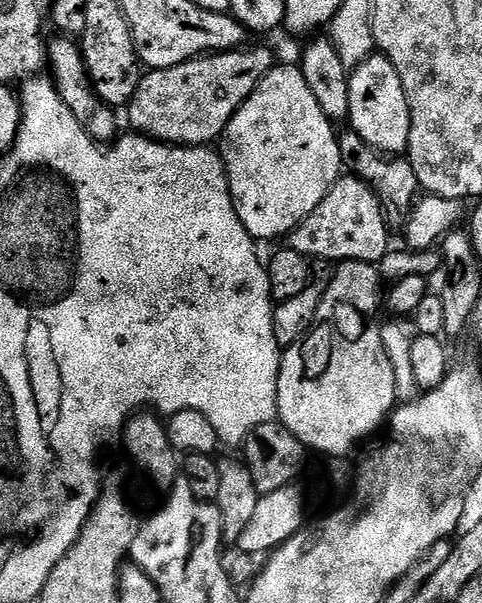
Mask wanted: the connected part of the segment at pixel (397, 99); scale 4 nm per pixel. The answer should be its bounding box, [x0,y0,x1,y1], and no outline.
[347,55,410,154]

